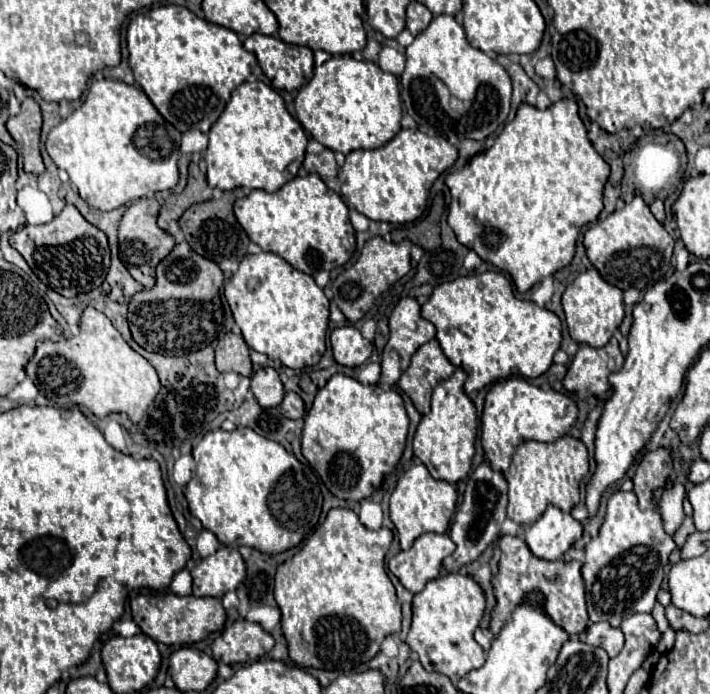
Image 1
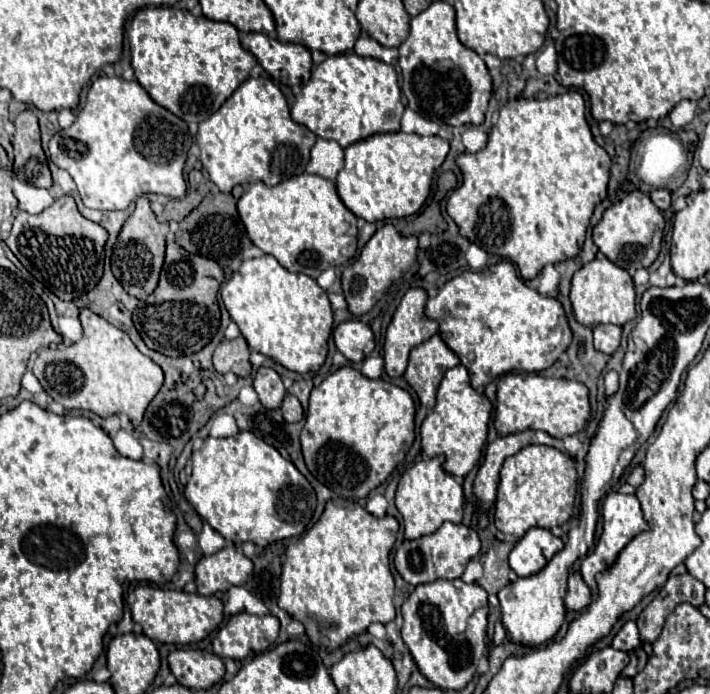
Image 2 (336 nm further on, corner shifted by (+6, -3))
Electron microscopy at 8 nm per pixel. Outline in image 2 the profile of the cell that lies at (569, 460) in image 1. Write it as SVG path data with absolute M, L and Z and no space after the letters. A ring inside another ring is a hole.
M528 445L508 457L500 469L500 487L494 507L494 525L502 533L522 537L530 527L552 529L572 517L576 497L574 459L556 447Z

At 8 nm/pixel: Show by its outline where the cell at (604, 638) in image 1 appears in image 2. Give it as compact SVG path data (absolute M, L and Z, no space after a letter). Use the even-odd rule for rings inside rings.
M626 621L622 625L622 629L616 633L616 637L612 639L612 647L620 649L620 651L632 651L640 645L640 637L638 637L638 627L634 621Z

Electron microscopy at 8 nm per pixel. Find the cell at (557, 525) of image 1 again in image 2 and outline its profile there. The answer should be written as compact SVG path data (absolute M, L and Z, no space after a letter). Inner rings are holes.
M532 527L532 529L526 531L526 535L512 549L512 553L510 553L510 567L520 577L534 575L562 547L564 547L562 539L556 537L556 535L552 535L550 529Z

